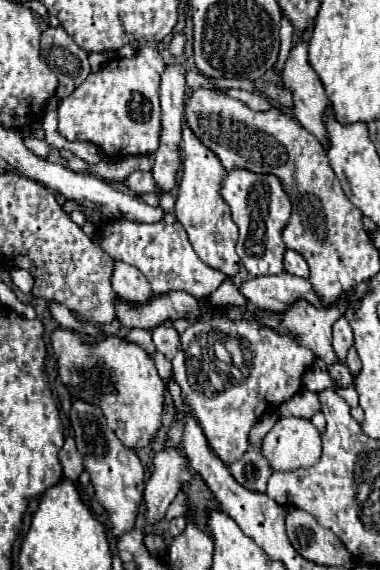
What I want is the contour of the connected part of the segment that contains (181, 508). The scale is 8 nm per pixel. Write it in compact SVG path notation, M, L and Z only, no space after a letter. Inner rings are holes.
M180 492L180 494L176 496L176 500L170 504L168 512L166 512L166 522L170 522L170 520L176 518L176 516L182 516L184 512L186 512L186 494Z

